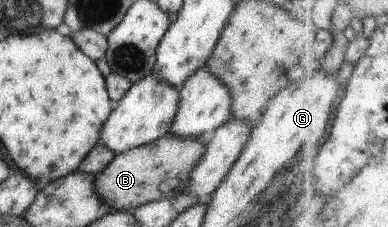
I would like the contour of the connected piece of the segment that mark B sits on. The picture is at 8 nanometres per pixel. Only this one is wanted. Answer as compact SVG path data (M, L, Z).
M171 132L125 152L115 158L95 177L95 192L111 204L112 210L132 211L147 202L183 193L193 168L203 158L207 137L179 138Z

